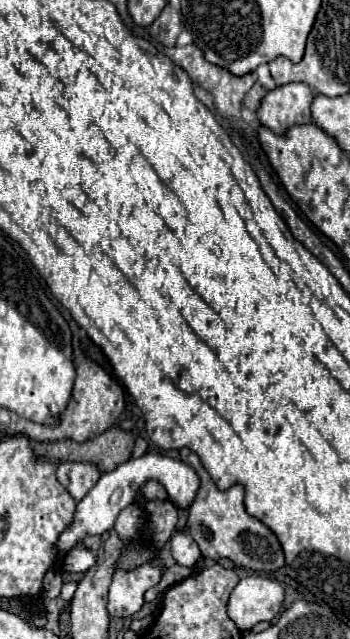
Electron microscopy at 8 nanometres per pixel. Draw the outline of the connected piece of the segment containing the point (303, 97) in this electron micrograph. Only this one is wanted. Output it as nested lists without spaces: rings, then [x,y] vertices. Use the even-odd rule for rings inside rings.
[[[303,82],[277,86],[261,98],[257,120],[261,126],[283,136],[291,126],[311,120],[311,100],[313,92]]]

